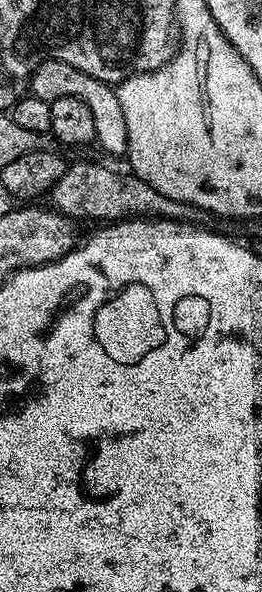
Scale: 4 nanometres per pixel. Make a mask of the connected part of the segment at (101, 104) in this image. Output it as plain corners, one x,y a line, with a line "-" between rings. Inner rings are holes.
49,61
40,63
30,78
28,90
33,97
49,103
55,102
59,94
69,94
84,100
84,104
88,104
88,108
92,108
94,136
97,145
102,145
110,154
116,153
117,150
120,152
126,150
128,124
124,122
124,108
120,106
118,91
111,83
90,78
84,72
72,68
72,64

